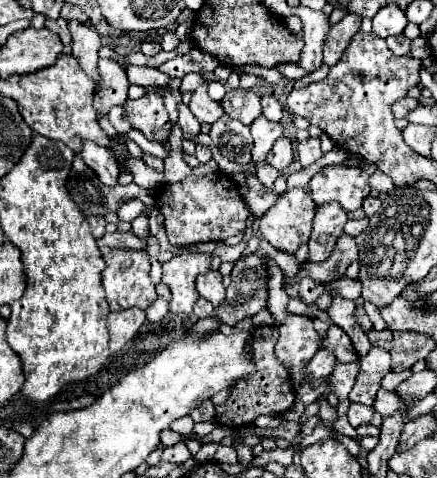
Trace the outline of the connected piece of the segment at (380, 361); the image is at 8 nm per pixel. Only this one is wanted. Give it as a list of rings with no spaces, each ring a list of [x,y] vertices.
[[[373,347],[359,365],[361,371],[357,375],[353,391],[349,393],[349,401],[371,405],[377,391],[381,389],[381,379],[391,371],[391,357],[387,351]]]

